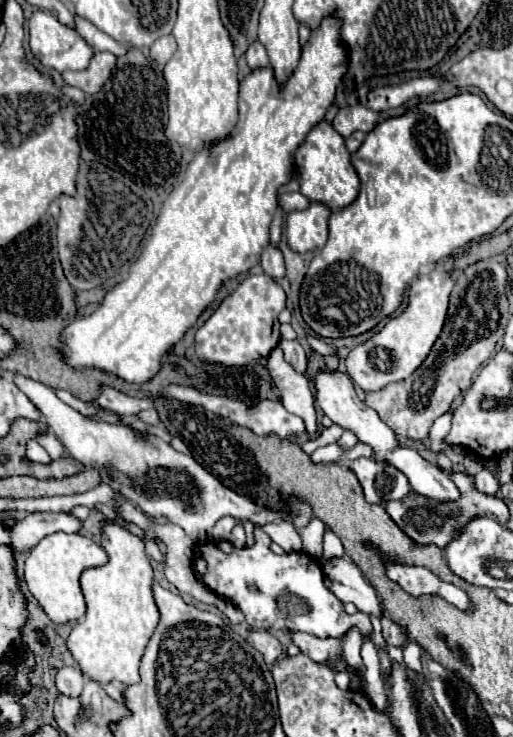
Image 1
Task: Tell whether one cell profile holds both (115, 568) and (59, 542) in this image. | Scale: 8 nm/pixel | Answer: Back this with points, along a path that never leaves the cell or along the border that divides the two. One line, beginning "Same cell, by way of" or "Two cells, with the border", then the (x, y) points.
Two cells, with the border (77, 622), (82, 619), (86, 612), (86, 602), (80, 587), (81, 574), (89, 568), (103, 566), (103, 564), (108, 562), (107, 553), (100, 544)

